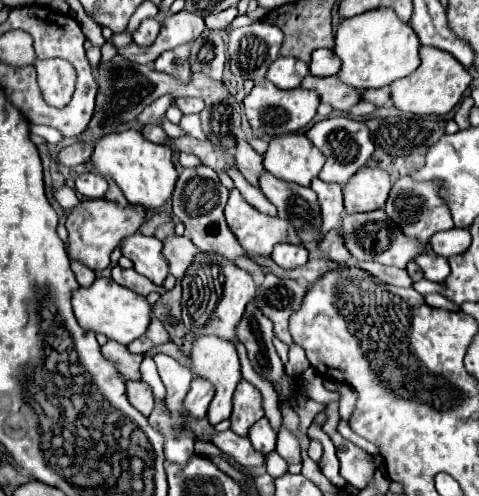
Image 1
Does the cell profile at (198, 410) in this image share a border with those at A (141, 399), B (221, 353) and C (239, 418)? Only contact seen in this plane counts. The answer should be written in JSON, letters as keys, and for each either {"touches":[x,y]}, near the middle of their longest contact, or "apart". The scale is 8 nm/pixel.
{"A":"apart","B":{"touches":[212,386]},"C":"apart"}

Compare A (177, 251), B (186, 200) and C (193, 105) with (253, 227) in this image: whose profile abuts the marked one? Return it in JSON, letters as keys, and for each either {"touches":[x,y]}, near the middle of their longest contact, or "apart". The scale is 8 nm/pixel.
{"A":"apart","B":{"touches":[229,227]},"C":"apart"}

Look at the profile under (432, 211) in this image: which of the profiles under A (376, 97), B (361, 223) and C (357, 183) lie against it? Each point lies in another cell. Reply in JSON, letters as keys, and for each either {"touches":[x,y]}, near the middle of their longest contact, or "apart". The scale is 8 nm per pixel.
{"A":"apart","B":{"touches":[401,230]},"C":{"touches":[388,195]}}

